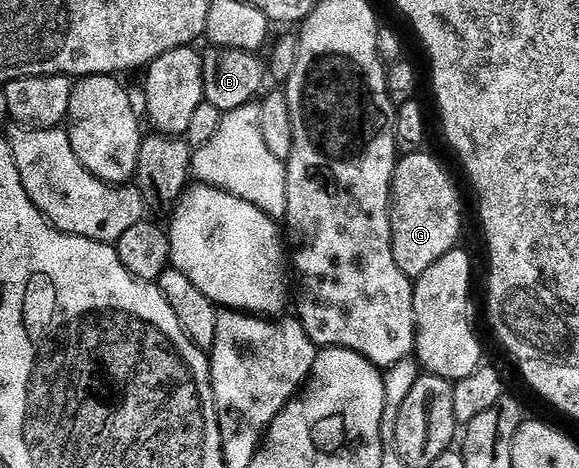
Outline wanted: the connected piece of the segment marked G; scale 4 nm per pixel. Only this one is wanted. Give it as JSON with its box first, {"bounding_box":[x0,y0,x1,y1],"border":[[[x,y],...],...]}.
{"bounding_box":[389,151,461,279],"border":[[[429,151],[419,153],[404,154],[397,162],[397,169],[393,172],[393,192],[389,202],[389,218],[391,219],[391,231],[393,232],[393,254],[395,255],[395,263],[399,263],[399,271],[403,271],[403,275],[407,275],[411,279],[416,279],[423,275],[423,271],[427,271],[427,267],[431,267],[431,263],[439,263],[439,259],[443,259],[443,255],[447,255],[451,250],[458,248],[461,237],[461,201],[457,198],[457,189],[453,186],[451,178],[445,174],[445,169],[429,154]]]}

